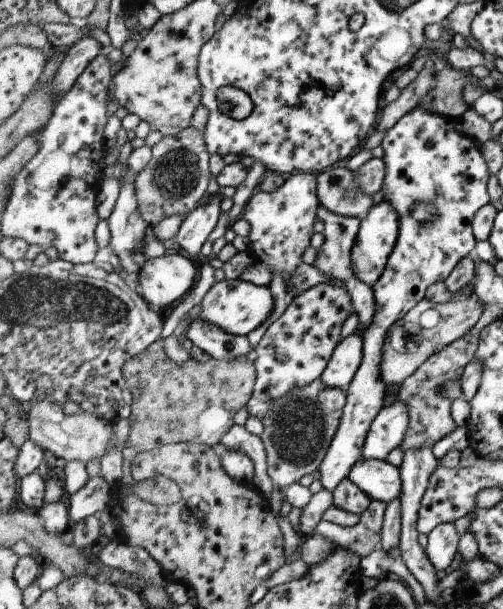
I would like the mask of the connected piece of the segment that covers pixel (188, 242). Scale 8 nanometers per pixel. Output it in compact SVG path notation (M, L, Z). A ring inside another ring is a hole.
M213 187L209 196L212 197L210 203L198 206L192 213L189 213L182 223L182 227L177 232L177 243L180 245L180 252L186 254L188 258L201 261L200 251L204 243L208 241L210 233L216 229L216 223L220 219L222 209L220 202L224 197L217 193Z

